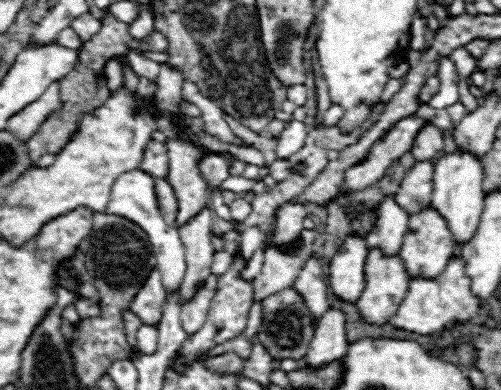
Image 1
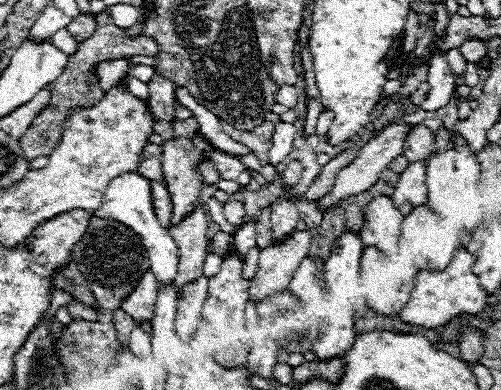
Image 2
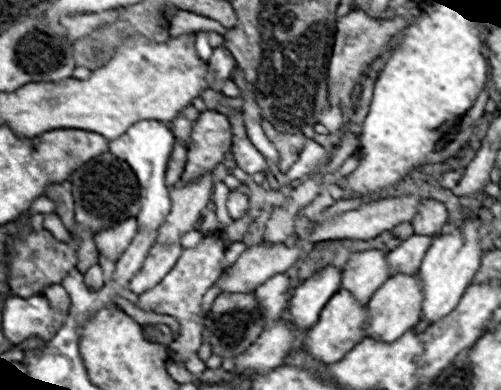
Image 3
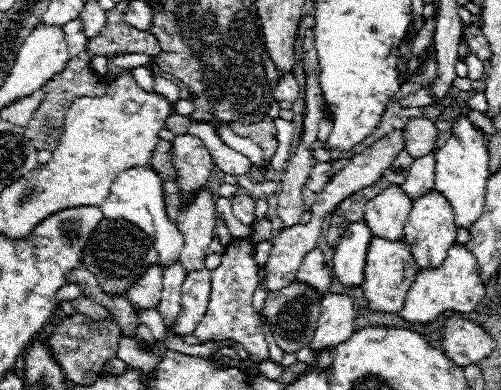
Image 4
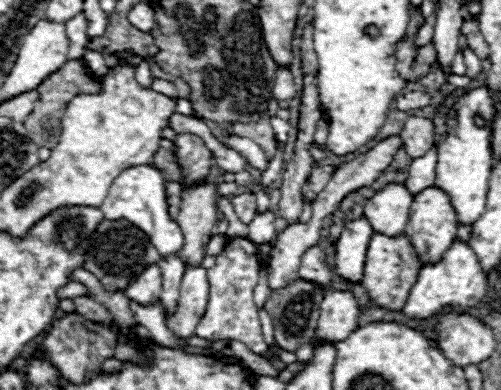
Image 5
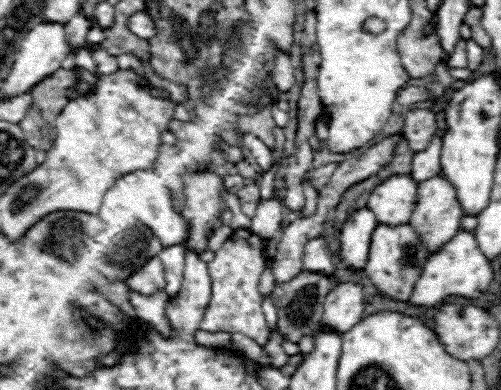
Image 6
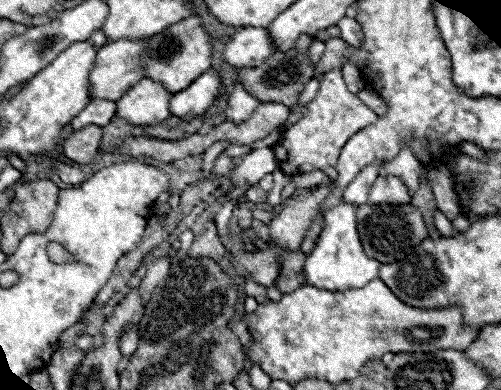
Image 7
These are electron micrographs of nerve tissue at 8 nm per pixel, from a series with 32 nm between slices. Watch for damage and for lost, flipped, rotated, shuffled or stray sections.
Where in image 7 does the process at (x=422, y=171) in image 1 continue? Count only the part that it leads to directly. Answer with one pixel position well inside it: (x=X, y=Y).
(x=97, y=112)

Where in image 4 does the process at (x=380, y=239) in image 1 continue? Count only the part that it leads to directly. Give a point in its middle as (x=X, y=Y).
(x=388, y=212)

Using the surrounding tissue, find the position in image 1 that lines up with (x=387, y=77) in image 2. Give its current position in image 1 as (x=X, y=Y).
(x=394, y=74)

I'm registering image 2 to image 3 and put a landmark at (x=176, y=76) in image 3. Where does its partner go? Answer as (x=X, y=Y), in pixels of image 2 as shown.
(x=125, y=123)

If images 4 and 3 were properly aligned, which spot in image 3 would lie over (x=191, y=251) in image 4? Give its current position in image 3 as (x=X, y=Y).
(x=173, y=220)

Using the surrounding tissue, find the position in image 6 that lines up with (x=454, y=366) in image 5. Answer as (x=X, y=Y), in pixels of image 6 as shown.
(x=458, y=360)

